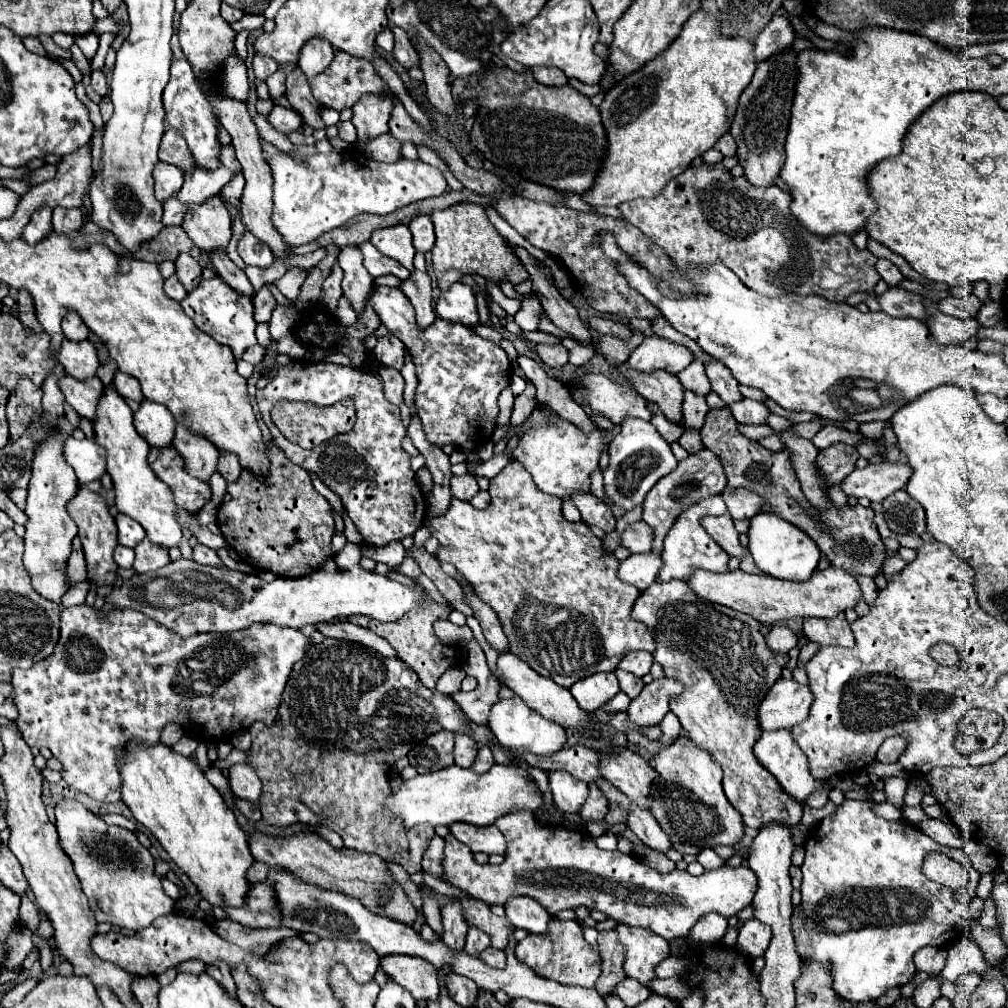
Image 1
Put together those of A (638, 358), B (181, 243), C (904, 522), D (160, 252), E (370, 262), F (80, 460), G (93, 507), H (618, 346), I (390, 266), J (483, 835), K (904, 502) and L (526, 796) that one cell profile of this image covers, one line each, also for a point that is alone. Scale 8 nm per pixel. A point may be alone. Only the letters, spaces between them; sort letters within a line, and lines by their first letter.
A
B D
C K
E I
F
G
H
J
L

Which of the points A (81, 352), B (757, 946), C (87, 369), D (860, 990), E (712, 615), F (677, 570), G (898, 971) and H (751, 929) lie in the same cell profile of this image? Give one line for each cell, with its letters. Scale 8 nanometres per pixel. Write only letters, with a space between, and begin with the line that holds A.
A C
B H
D G
E
F

